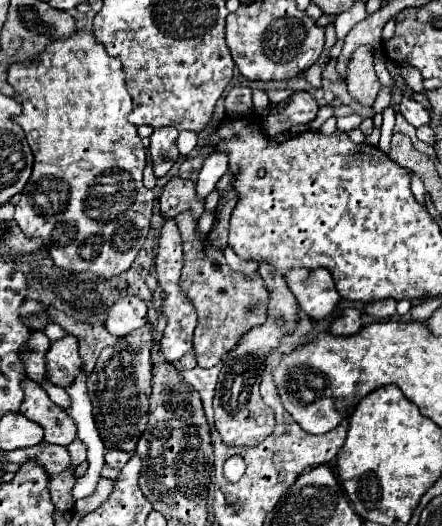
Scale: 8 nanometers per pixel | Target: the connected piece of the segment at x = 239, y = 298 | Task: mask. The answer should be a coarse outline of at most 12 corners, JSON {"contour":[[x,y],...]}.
{"contour":[[182,212],[180,286],[198,312],[198,366],[212,368],[268,318],[258,272],[230,270]]}

